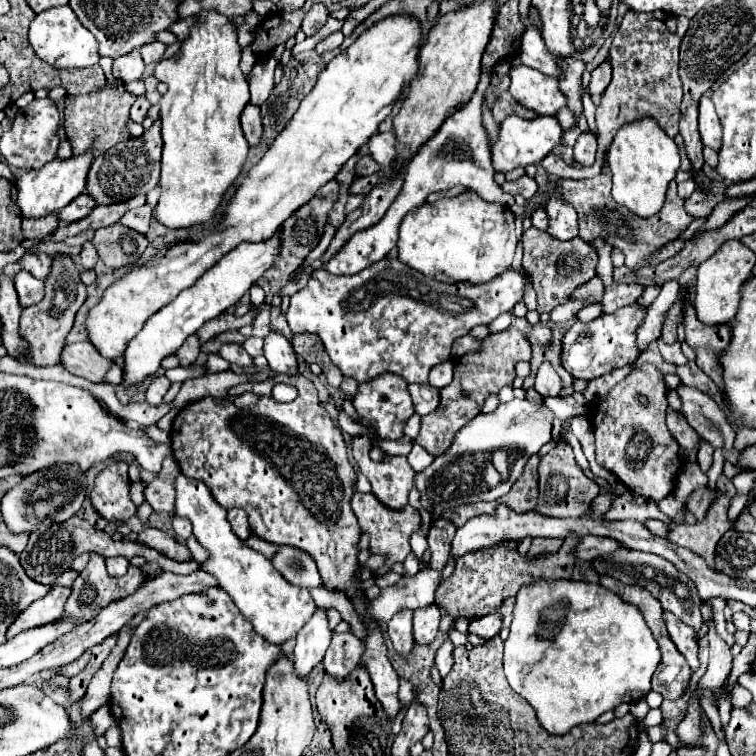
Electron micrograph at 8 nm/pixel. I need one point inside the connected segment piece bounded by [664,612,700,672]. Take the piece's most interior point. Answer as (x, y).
(684, 637)

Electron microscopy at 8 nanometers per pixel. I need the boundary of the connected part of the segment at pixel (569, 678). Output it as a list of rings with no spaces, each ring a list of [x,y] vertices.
[[[538,580],[530,586],[524,586],[518,596],[516,596],[516,606],[514,606],[514,620],[510,626],[510,636],[504,642],[504,674],[510,682],[510,688],[520,694],[534,710],[536,710],[536,718],[540,722],[540,726],[552,734],[552,736],[564,736],[568,734],[574,726],[578,724],[588,724],[594,722],[600,714],[614,710],[616,706],[620,706],[622,702],[636,702],[640,698],[644,698],[650,692],[650,678],[656,670],[660,662],[660,650],[656,640],[652,638],[652,632],[648,628],[648,624],[644,622],[640,610],[636,606],[630,606],[628,602],[624,602],[620,596],[612,594],[610,590],[602,588],[600,584],[586,584],[586,582],[574,582],[574,580]]]

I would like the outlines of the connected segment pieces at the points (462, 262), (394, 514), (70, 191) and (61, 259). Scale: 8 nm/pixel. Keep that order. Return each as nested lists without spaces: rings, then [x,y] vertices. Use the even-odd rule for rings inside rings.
[[[472,190],[456,196],[456,198],[442,198],[434,204],[426,202],[410,214],[404,216],[400,226],[398,238],[398,258],[406,266],[422,272],[426,278],[436,282],[468,282],[468,284],[484,284],[496,278],[498,274],[506,272],[512,266],[514,250],[516,250],[516,234],[514,234],[514,214],[510,208],[502,204],[490,204],[482,200]]]
[[[354,492],[350,504],[358,518],[358,524],[362,526],[362,534],[370,536],[370,546],[368,546],[370,554],[386,556],[386,562],[374,572],[374,576],[384,576],[394,562],[404,562],[404,558],[410,554],[410,534],[420,528],[420,514],[412,506],[406,506],[404,510],[390,510],[384,504],[380,504],[372,492],[370,494]]]
[[[84,152],[82,156],[72,156],[70,160],[52,160],[46,166],[38,170],[26,172],[22,178],[16,180],[18,188],[18,208],[22,212],[22,218],[44,218],[48,214],[54,214],[54,210],[62,210],[66,204],[70,204],[76,196],[80,196],[86,188],[86,174],[92,164],[94,156],[90,152]]]
[[[54,256],[52,274],[46,280],[46,296],[42,302],[22,310],[20,318],[20,336],[28,344],[28,350],[18,362],[28,362],[34,366],[54,366],[60,362],[60,352],[64,348],[66,334],[74,324],[74,316],[78,308],[86,300],[86,286],[80,280],[80,272],[68,256]]]

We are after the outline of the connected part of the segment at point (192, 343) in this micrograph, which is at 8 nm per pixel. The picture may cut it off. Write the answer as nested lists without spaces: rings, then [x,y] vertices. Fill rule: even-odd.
[[[192,334],[190,338],[186,338],[186,342],[180,346],[180,350],[176,352],[178,358],[180,358],[180,366],[190,366],[196,362],[198,354],[200,354],[200,342],[198,342],[198,336]]]

